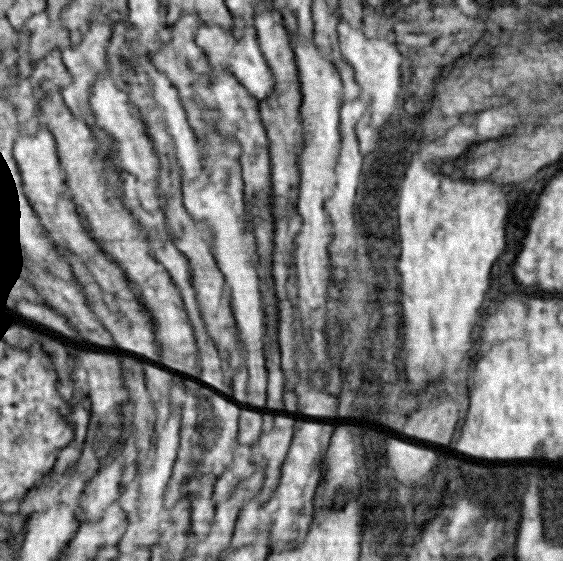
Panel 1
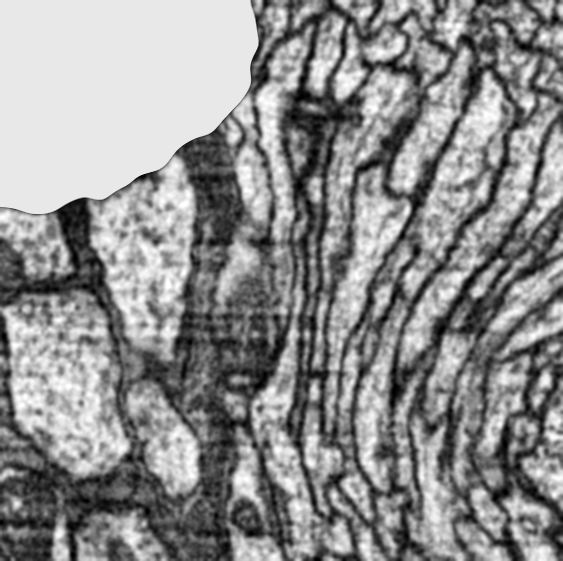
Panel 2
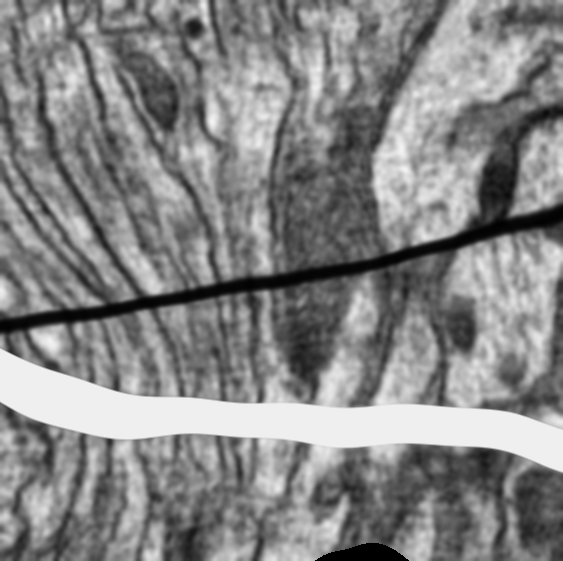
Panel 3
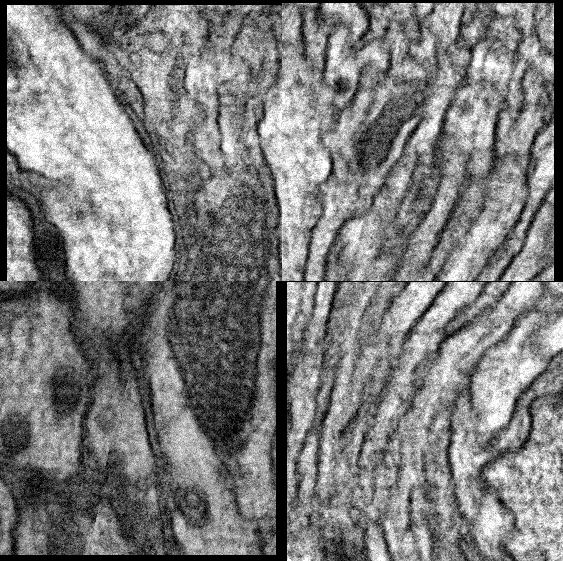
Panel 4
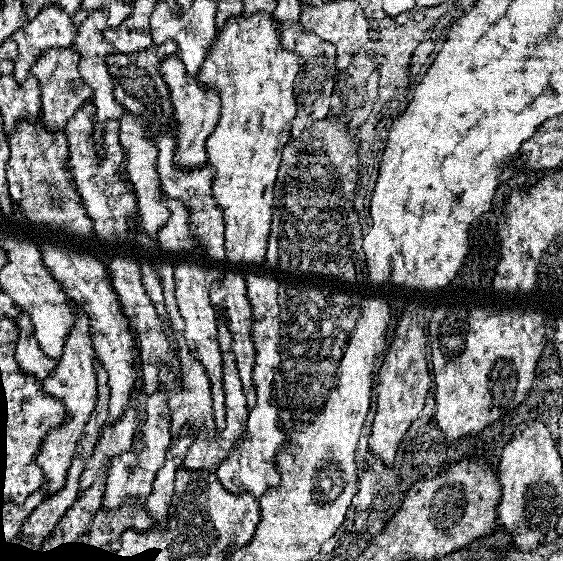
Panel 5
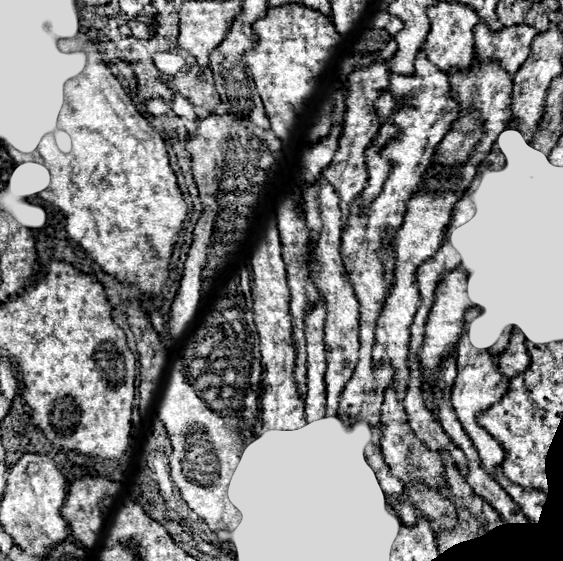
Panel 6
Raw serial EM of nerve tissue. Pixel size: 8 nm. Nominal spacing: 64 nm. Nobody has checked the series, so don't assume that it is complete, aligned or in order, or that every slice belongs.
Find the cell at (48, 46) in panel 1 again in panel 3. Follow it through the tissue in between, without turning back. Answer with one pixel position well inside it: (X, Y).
(0, 12)

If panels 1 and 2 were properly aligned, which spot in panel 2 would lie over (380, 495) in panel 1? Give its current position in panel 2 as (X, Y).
(212, 520)

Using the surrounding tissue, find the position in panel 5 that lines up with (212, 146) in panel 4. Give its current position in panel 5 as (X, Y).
(336, 110)

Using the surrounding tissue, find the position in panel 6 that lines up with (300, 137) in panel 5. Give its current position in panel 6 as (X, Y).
(262, 142)

